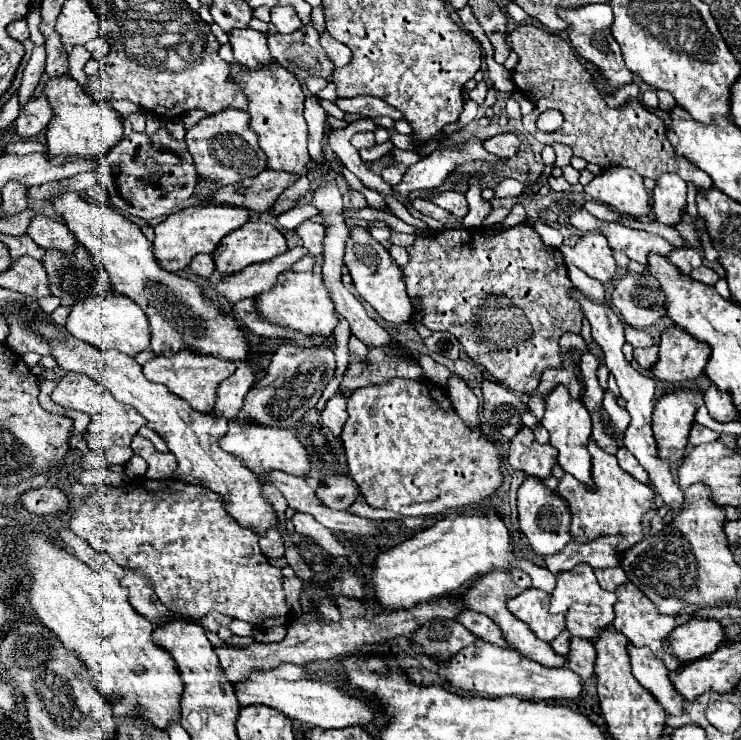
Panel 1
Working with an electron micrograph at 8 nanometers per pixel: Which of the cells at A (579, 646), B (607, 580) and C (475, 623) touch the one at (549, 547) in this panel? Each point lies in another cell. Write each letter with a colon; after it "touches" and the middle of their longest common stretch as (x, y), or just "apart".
A: apart
B: apart
C: apart

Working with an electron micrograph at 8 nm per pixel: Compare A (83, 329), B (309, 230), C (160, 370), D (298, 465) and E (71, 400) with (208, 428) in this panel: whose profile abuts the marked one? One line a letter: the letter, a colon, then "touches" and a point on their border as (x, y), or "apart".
A: touches (95, 346)
B: apart
C: touches (173, 393)
D: touches (235, 454)
E: touches (111, 393)

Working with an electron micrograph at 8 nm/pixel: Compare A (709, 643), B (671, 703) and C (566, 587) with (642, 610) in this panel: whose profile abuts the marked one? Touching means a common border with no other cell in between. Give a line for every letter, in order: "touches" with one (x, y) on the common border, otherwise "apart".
A: touches (670, 648)
B: touches (653, 653)
C: touches (614, 609)

